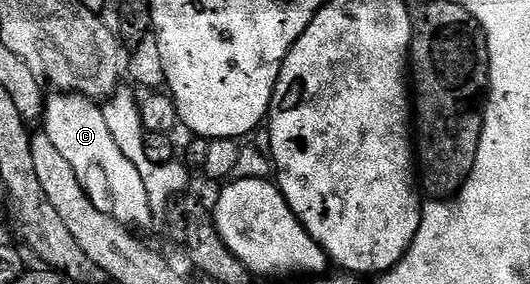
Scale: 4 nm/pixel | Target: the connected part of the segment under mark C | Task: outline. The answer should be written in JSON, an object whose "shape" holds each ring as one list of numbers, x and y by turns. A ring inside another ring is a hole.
{"shape":[[53,92,44,103,42,132,50,139,50,143,54,143,54,147,58,147,59,153,70,162,70,167,74,167,78,183,82,183,86,195,90,195,90,203,94,203,98,211,110,215,110,219,127,225,133,231,146,228,154,220,150,199,146,195,146,183,142,183,138,167,134,167,134,163,122,155,122,147,114,143,114,135,110,135,110,126,106,123,103,108,93,98,84,97,81,93]]}

